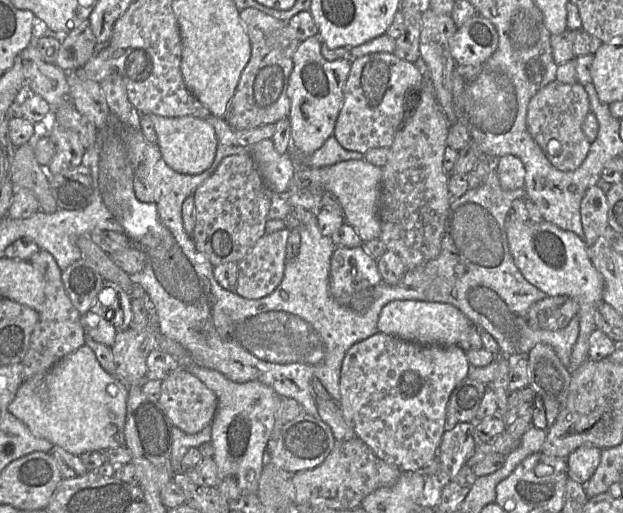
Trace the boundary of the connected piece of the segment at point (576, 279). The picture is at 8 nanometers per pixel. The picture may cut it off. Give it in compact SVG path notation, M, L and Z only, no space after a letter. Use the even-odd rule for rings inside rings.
M545 220L537 224L524 225L519 222L506 223L506 235L515 266L533 286L550 296L568 296L577 300L579 309L579 336L573 347L569 370L575 371L589 357L589 337L596 330L594 309L600 302L604 281L594 268L590 251L583 239Z

